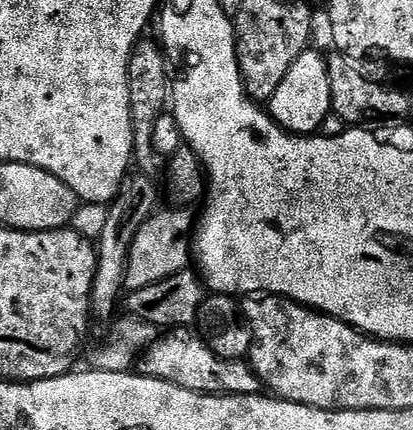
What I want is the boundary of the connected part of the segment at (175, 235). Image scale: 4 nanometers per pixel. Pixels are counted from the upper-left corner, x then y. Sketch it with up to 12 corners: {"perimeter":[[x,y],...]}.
{"perimeter":[[153,211],[128,255],[128,292],[185,271],[194,216]]}

